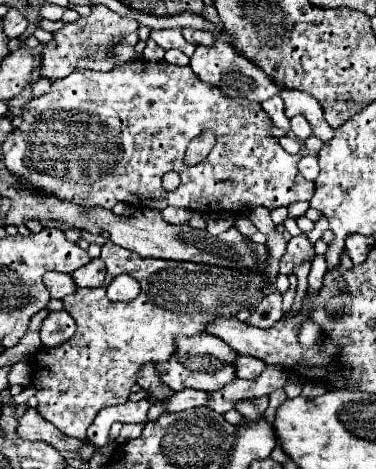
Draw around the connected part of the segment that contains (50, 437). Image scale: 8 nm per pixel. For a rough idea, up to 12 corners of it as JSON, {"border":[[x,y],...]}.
{"border":[[29,409],[17,435],[75,453],[83,441],[65,437],[55,425]]}

